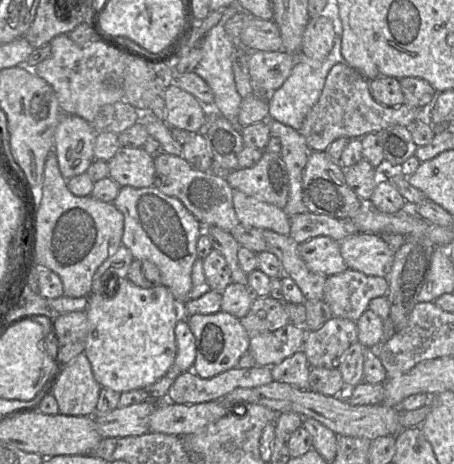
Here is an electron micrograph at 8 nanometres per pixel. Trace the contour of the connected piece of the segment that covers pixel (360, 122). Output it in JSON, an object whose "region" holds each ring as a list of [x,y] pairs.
{"region":[[[346,62],[337,63],[331,68],[318,102],[308,112],[299,129],[312,151],[326,151],[340,137],[362,138],[390,126],[409,126],[417,118],[425,116],[421,109],[406,103],[399,106],[380,104],[371,94],[369,81]]]}

